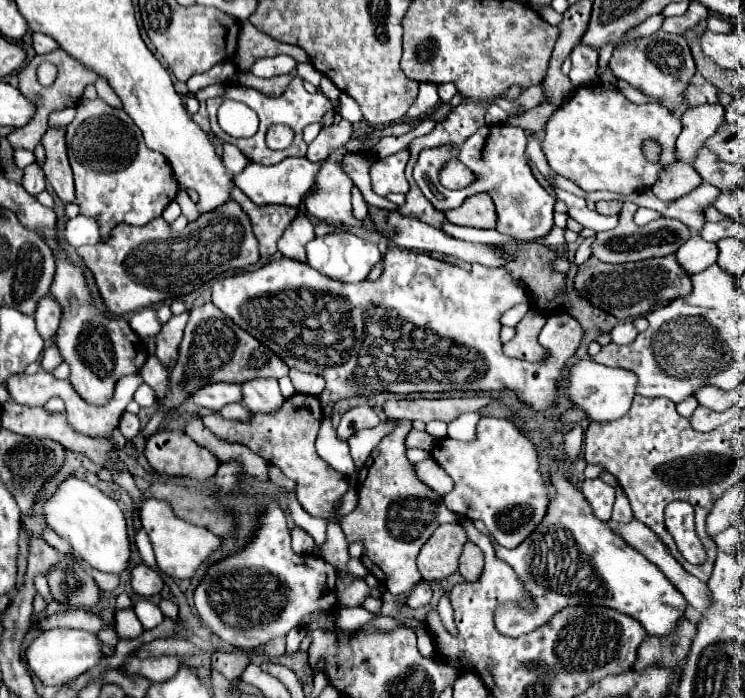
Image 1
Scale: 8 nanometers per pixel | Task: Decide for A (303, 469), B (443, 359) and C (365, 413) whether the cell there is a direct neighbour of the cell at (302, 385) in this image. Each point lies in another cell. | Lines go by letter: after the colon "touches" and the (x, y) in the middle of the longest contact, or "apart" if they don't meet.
A: touches (307, 394)
B: touches (313, 374)
C: apart

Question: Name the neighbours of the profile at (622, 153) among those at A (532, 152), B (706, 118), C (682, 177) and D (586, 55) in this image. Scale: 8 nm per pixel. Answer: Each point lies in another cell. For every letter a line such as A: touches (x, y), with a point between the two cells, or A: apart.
A: touches (545, 156)
B: touches (677, 137)
C: touches (660, 170)
D: touches (586, 84)

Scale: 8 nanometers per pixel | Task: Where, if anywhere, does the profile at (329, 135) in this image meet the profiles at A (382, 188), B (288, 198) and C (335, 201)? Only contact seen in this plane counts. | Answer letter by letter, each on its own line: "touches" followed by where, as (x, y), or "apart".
A: apart
B: touches (310, 160)
C: touches (330, 150)

